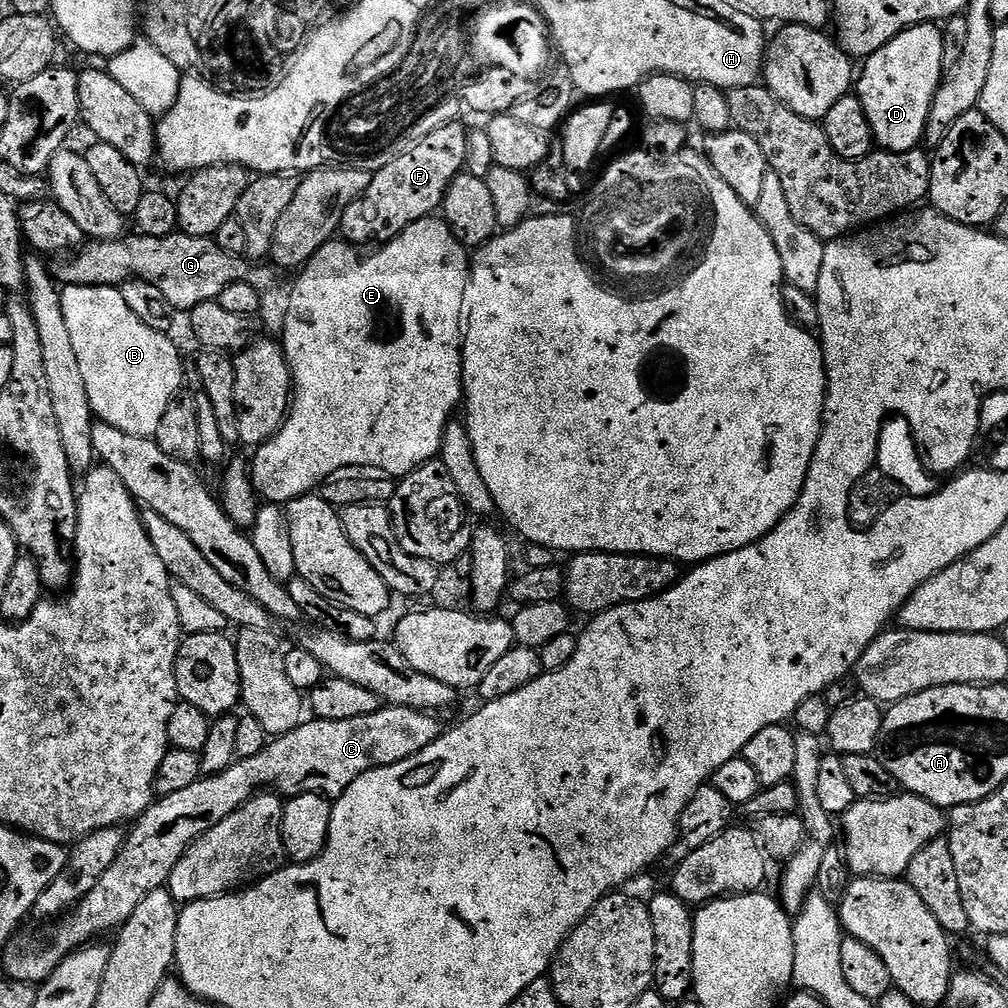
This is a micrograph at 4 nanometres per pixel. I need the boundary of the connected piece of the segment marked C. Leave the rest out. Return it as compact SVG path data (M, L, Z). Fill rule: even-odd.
M381 706L374 714L366 714L366 718L345 718L342 722L312 718L309 724L301 722L290 734L269 739L254 758L237 760L222 770L222 774L205 776L196 780L194 786L178 790L178 794L159 797L131 825L132 833L127 833L124 849L114 858L114 866L59 921L61 924L53 930L52 940L17 935L3 949L3 975L39 986L72 952L99 941L107 932L115 933L134 914L146 894L167 885L174 866L178 866L184 851L199 836L230 818L230 814L261 790L275 790L284 798L302 794L341 796L362 774L382 766L394 766L426 750L426 746L442 735L440 719L431 712L391 706Z

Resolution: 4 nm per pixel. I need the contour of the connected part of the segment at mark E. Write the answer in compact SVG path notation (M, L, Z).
M427 218L414 222L405 230L401 236L396 239L389 240L389 242L376 252L373 256L365 258L361 264L352 264L353 249L349 247L343 239L333 238L327 244L313 254L308 263L303 268L299 269L296 280L296 285L292 288L292 293L288 296L288 309L284 312L284 340L282 339L282 347L284 349L284 357L288 359L288 369L292 372L292 402L288 409L288 416L284 420L283 426L280 427L279 432L276 433L272 439L266 443L259 445L255 449L256 457L253 458L252 464L250 460L250 475L252 477L252 484L256 488L256 495L261 501L277 506L287 506L291 500L297 500L300 496L307 496L315 493L317 489L323 485L324 481L330 476L337 475L345 470L375 470L377 473L383 474L389 478L403 478L409 476L416 468L420 468L423 464L428 464L440 455L440 447L442 446L442 438L444 431L448 425L448 421L453 419L456 407L461 407L462 401L465 399L464 394L464 354L462 351L462 321L466 316L466 309L464 306L464 295L466 294L466 286L468 285L468 274L470 271L470 252L465 245L460 243L458 237L452 233L452 227L440 218Z

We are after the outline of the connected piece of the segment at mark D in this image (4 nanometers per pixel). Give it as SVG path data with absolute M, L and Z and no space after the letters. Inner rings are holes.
M916 24L908 28L898 38L886 42L882 50L863 61L864 73L859 73L855 85L855 95L860 97L862 110L872 127L872 139L885 152L914 152L921 147L924 131L930 118L930 108L944 79L943 38L944 33L936 24Z

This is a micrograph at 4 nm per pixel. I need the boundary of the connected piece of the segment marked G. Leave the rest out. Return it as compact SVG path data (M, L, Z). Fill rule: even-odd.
M139 234L130 236L85 243L75 255L68 258L73 260L54 268L55 279L64 286L122 286L128 280L145 280L166 294L166 302L170 302L170 306L189 310L207 300L216 300L226 286L239 280L247 280L261 290L267 290L276 280L277 273L271 267L252 266L256 268L248 272L247 259L226 254L226 250L216 245L212 238L183 234L162 238Z

